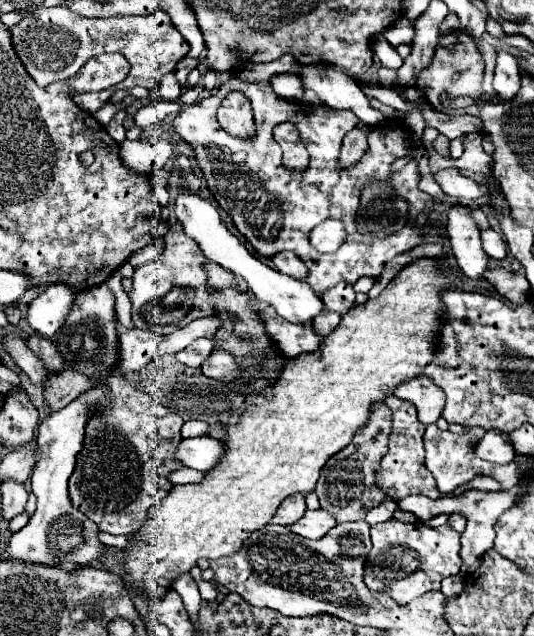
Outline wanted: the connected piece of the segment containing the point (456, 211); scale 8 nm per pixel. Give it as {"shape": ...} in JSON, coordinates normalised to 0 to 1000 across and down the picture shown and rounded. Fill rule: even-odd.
{"shape":[[[845,324],[837,330],[837,371],[845,377],[845,393],[863,428],[882,440],[901,440],[912,425],[916,403],[901,390],[897,358],[882,343],[882,333],[867,324]]]}

